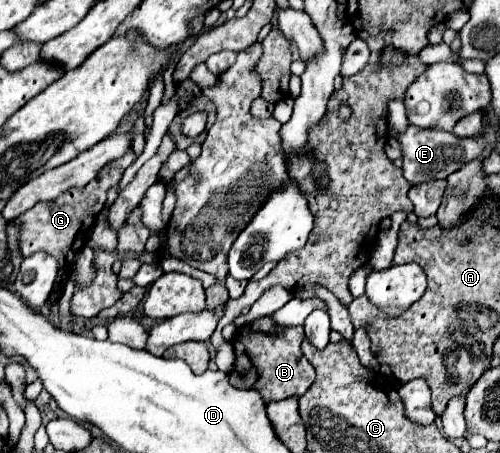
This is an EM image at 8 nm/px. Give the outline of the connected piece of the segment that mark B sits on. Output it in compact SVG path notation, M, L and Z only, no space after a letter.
M271 316L257 318L237 328L231 338L235 350L235 370L229 374L229 382L235 388L257 390L265 404L291 396L301 398L315 380L315 368L301 352L303 338L303 326L279 326Z

